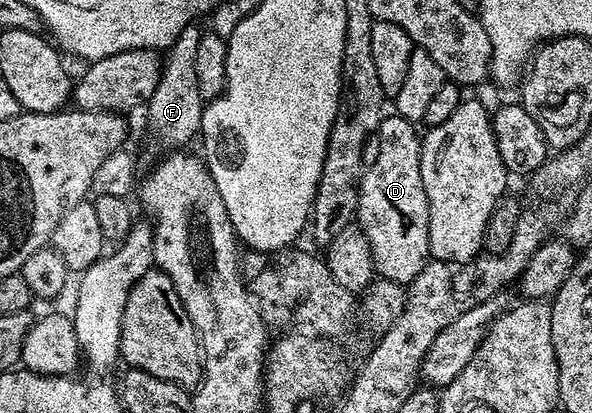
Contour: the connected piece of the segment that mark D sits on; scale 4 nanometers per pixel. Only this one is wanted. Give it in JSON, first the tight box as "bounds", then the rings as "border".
{"bounds":[354,113,430,287],"border":[[[389,113],[383,120],[380,121],[380,128],[378,131],[378,139],[380,143],[376,146],[376,159],[367,163],[366,169],[360,175],[360,195],[358,196],[358,204],[356,205],[356,216],[354,219],[355,225],[358,227],[360,233],[364,234],[368,242],[368,247],[372,253],[372,262],[376,266],[377,275],[385,282],[396,282],[402,287],[407,287],[409,282],[414,280],[414,276],[418,276],[418,272],[422,272],[422,268],[428,265],[430,255],[428,253],[428,201],[426,200],[426,188],[422,188],[422,168],[420,167],[420,143],[422,141],[422,134],[413,123],[401,118],[399,114]]]}

